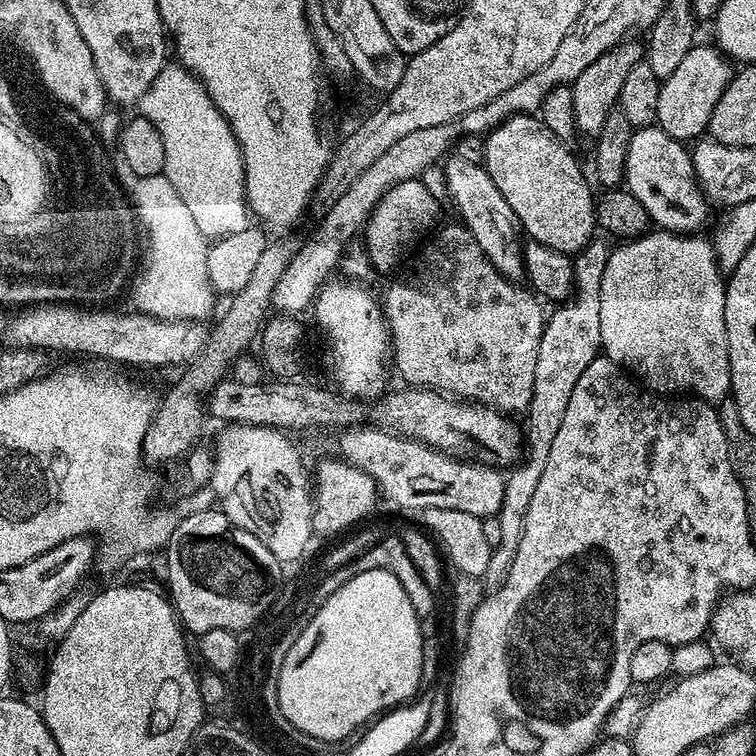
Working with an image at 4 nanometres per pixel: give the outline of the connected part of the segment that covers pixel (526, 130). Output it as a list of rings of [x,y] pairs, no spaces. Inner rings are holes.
[[[535,115],[512,116],[502,121],[484,140],[484,163],[490,178],[494,178],[494,186],[502,190],[506,202],[510,202],[510,210],[516,216],[519,227],[528,232],[535,243],[548,246],[550,250],[575,254],[583,250],[593,239],[597,231],[596,206],[594,192],[588,189],[584,181],[584,172],[580,164],[568,153],[569,145],[559,140],[546,125]]]

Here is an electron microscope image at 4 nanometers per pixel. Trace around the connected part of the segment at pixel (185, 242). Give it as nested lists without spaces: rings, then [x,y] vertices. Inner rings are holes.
[[[136,178],[131,182],[130,204],[139,227],[144,227],[144,236],[148,239],[148,245],[142,248],[138,271],[130,284],[132,304],[136,307],[133,309],[157,320],[207,321],[214,297],[206,270],[209,241],[168,179]]]

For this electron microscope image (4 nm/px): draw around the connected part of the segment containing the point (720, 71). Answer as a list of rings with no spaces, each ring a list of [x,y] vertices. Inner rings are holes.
[[[697,43],[686,54],[686,58],[682,58],[674,74],[662,81],[656,124],[675,140],[695,142],[701,139],[707,133],[710,114],[714,114],[714,106],[718,106],[718,98],[722,98],[733,75],[734,64],[731,59],[725,58],[715,47],[707,48]]]

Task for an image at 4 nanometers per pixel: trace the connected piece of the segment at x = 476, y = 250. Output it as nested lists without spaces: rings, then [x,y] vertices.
[[[444,228],[434,236],[415,253],[416,261],[403,269],[404,276],[389,286],[384,300],[382,296],[390,356],[393,361],[396,359],[396,368],[404,379],[401,381],[408,386],[484,404],[505,414],[523,413],[534,390],[534,366],[538,366],[538,346],[546,323],[541,301],[527,287],[498,274],[467,228]]]

